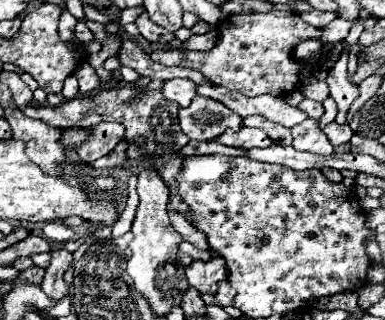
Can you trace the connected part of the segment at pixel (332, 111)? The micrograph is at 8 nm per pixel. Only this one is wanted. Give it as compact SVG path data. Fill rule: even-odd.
M328 97L322 105L324 105L324 115L318 119L318 127L320 127L320 129L324 129L328 123L332 123L332 121L336 119L336 113L338 113L338 111L336 111L336 103L334 103L332 97Z

